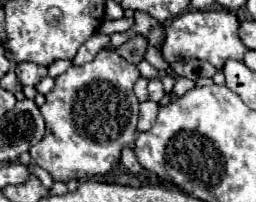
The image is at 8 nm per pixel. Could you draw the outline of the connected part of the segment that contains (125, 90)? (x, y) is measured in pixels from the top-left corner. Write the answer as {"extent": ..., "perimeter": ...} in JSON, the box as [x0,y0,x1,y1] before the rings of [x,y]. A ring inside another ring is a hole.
{"extent":[30,49,140,183],"perimeter":[[[102,49],[94,61],[80,67],[68,67],[58,75],[56,87],[46,95],[46,103],[40,107],[46,121],[44,139],[30,149],[32,163],[46,169],[54,181],[68,183],[70,179],[86,179],[92,175],[106,175],[118,161],[124,147],[134,147],[136,121],[138,121],[138,99],[134,95],[134,83],[140,77],[136,65],[122,59],[114,49]]]}

